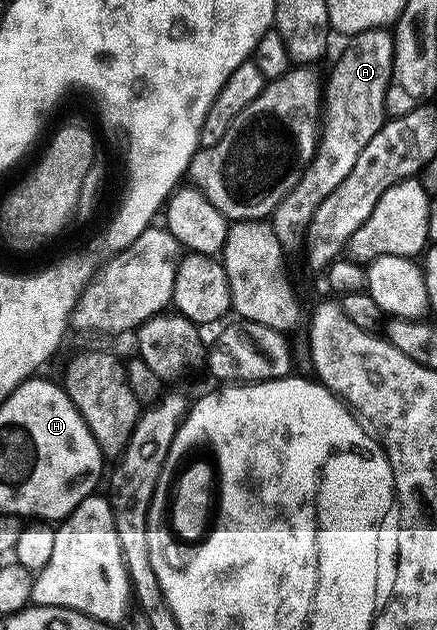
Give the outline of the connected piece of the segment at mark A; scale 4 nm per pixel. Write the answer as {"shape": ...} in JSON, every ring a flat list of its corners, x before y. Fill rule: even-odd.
{"shape":[[389,29,365,30,359,34,353,35,349,39,346,51,334,62,334,67,330,70,330,75,324,78,324,93,320,98,320,130,317,135,314,154,310,158,310,163,302,171,300,180,288,191,292,199,299,198,302,204,308,203,312,208,320,208,327,196,338,187,338,184,344,180,348,172,352,172,352,159,360,156,364,152,364,144,376,136,376,132,382,127,383,122,387,121,386,112,386,93,390,83,390,74,392,72,392,60,394,59,394,35],[330,134,342,134,342,154,346,158,341,158,338,154,326,154,334,146,334,138]]}

